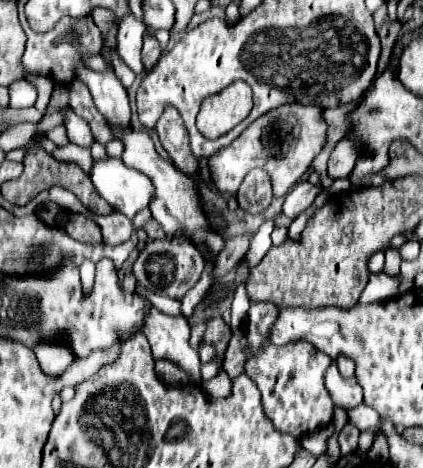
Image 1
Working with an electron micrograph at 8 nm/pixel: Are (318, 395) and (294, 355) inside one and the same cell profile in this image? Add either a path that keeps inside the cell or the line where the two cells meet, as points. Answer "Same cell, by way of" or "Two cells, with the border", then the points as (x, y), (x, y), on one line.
Same cell, by way of (303, 374)

